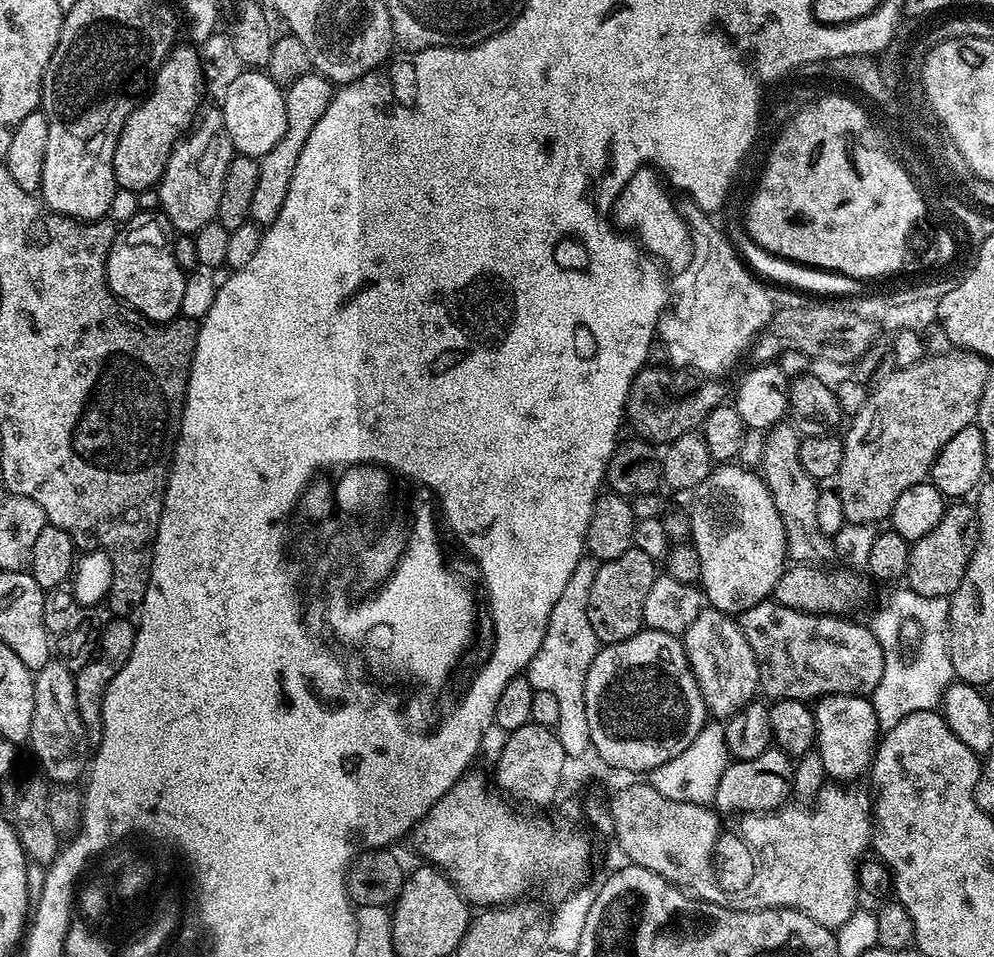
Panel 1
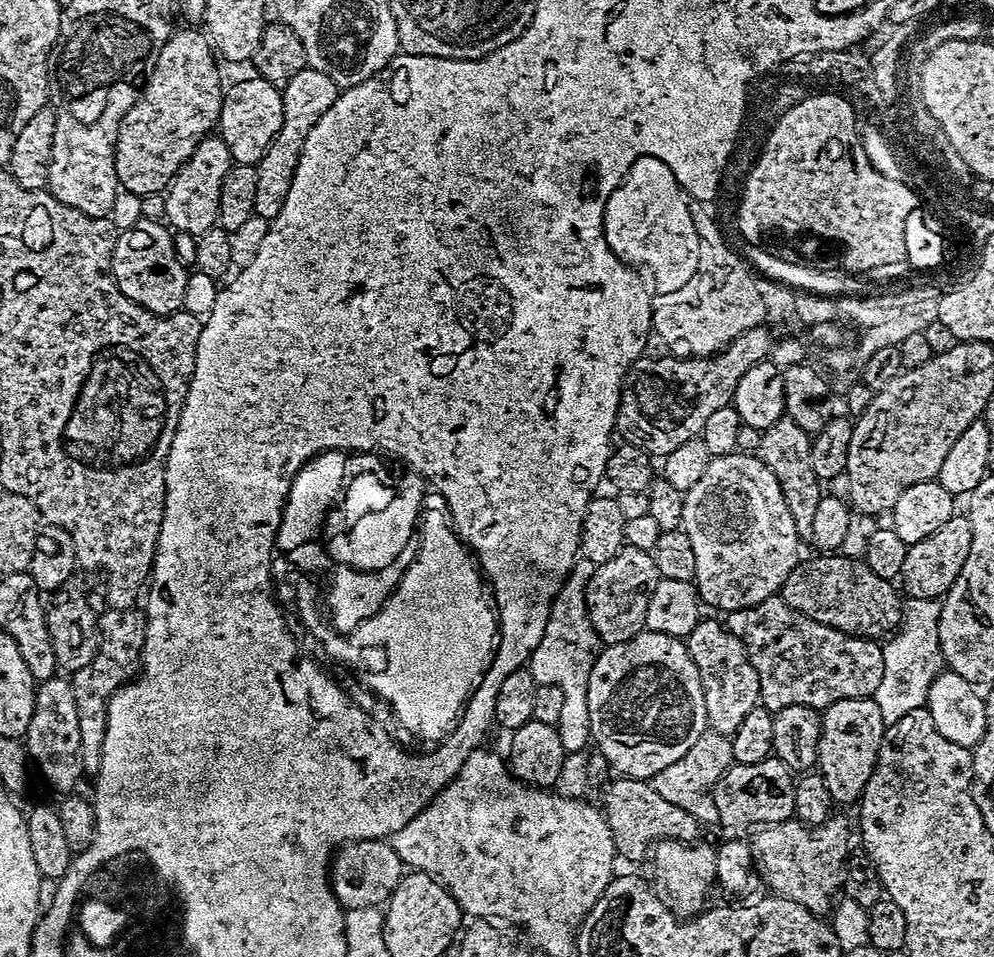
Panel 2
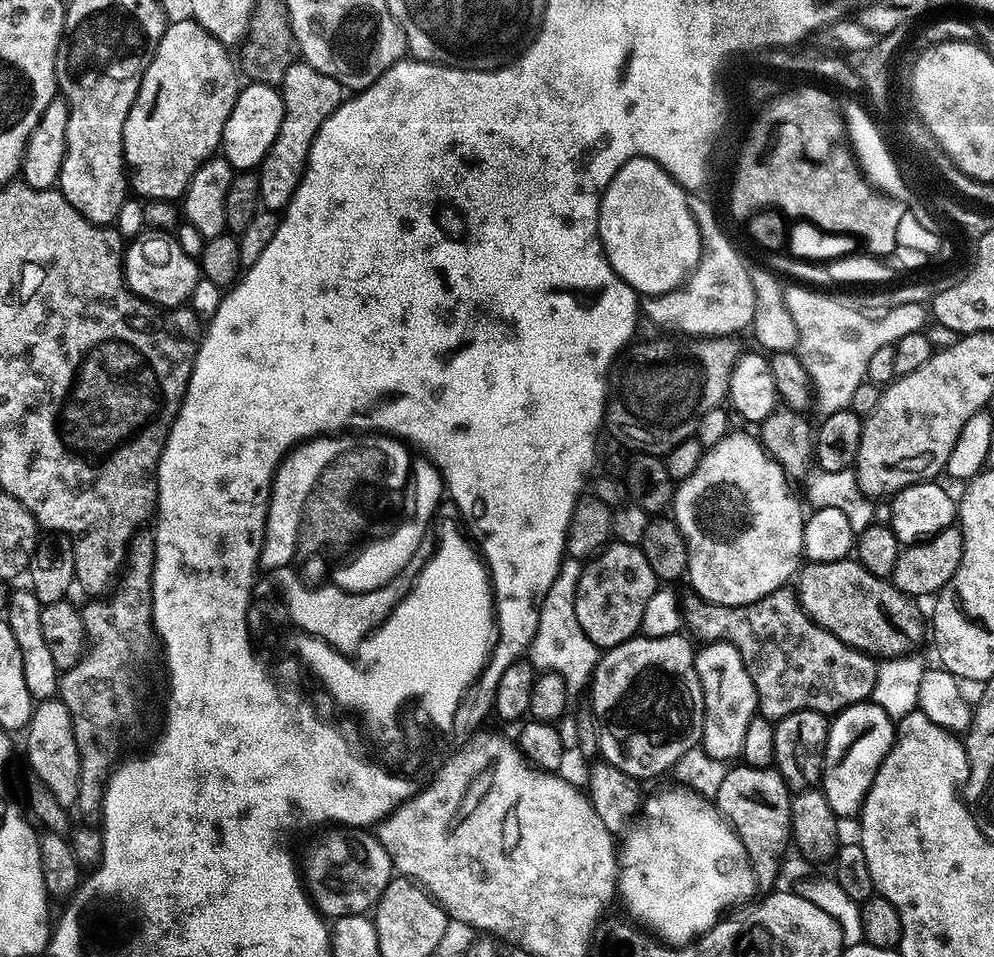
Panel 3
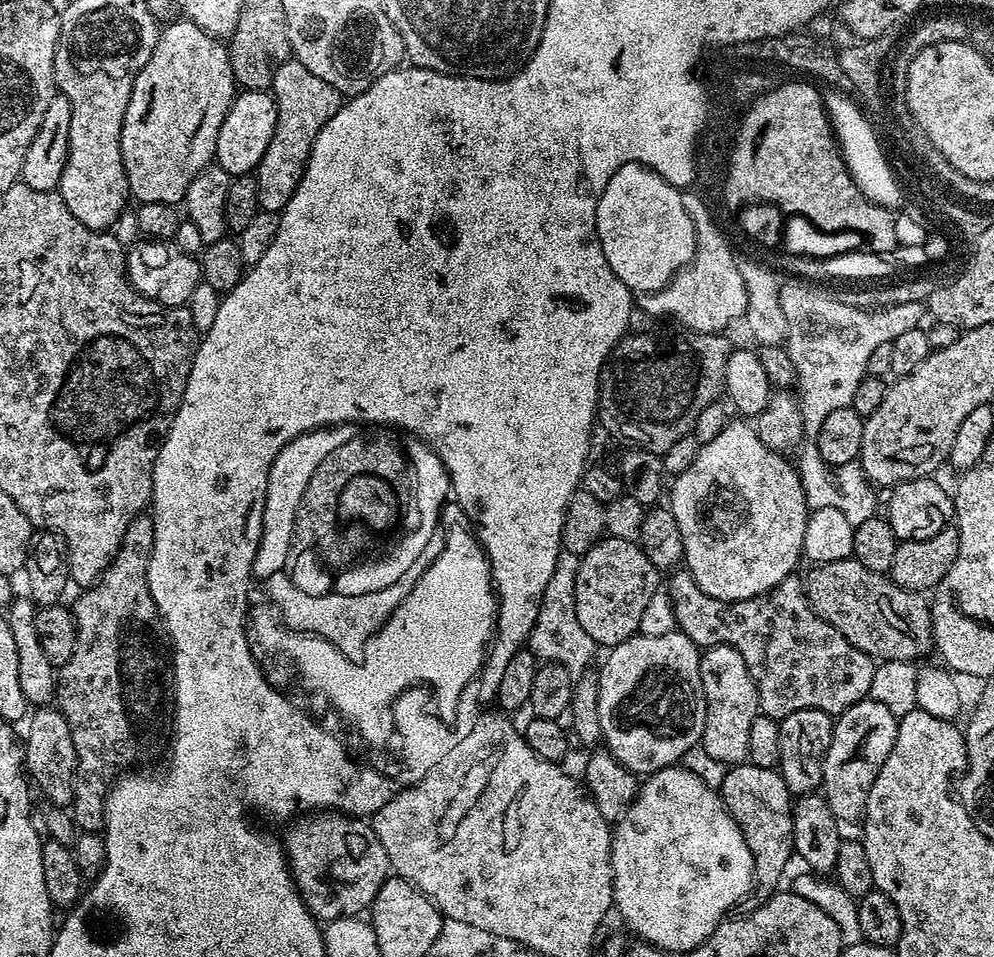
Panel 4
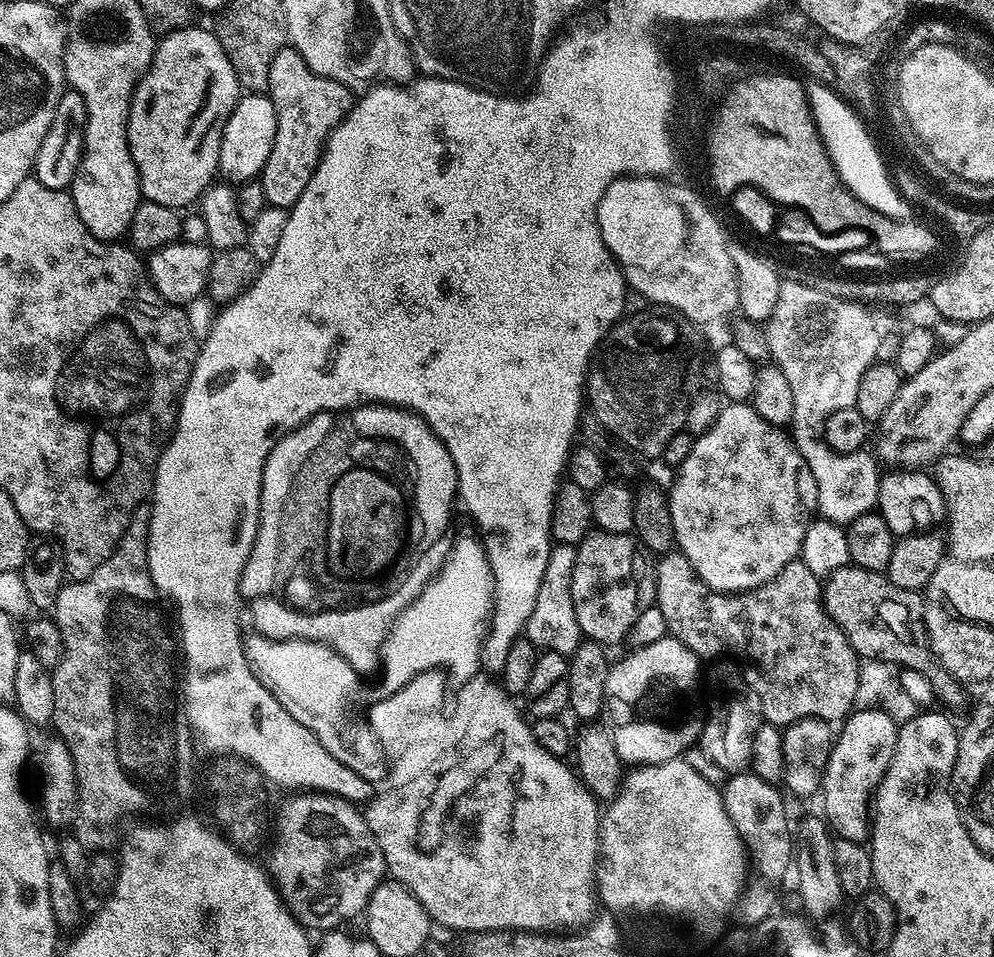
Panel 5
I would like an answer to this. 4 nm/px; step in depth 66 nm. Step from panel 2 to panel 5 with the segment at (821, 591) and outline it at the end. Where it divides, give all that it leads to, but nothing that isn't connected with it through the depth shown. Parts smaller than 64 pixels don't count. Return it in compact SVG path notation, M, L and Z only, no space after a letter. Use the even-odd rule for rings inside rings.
M849 564L840 567L825 579L822 603L828 616L846 634L851 648L861 659L876 659L894 664L896 668L916 669L928 678L939 699L952 698L957 694L959 683L942 666L940 656L933 651L929 642L924 599L919 591L895 586L885 573Z

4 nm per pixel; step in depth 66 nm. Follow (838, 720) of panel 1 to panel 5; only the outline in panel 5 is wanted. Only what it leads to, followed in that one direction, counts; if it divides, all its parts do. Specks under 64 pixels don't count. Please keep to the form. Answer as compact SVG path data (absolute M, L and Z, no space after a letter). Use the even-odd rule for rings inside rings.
M876 706L853 711L839 725L822 785L822 812L837 837L859 842L865 839L866 821L870 816L870 797L886 774L886 766L890 766L897 731L897 722Z

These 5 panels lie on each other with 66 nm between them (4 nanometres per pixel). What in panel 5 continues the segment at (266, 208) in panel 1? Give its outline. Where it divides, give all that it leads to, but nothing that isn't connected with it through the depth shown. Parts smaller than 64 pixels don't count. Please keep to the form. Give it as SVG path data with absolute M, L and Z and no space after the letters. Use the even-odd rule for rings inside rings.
M286 46L270 62L270 82L266 95L274 102L276 133L270 158L259 174L262 190L273 208L290 210L302 198L306 182L314 174L328 137L348 117L354 103L353 89L334 82L308 68L296 49Z

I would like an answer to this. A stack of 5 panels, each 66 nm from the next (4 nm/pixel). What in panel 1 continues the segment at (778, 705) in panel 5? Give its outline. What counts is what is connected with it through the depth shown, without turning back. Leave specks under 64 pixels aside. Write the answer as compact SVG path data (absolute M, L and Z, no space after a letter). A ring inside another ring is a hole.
M765 602L762 604L755 604L750 610L739 613L738 623L741 630L744 632L746 642L750 642L750 646L754 650L756 660L760 664L760 688L766 695L772 696L773 701L777 700L802 700L805 702L815 702L821 696L857 696L871 697L875 692L878 682L882 678L882 670L884 669L884 651L880 645L880 636L877 635L871 627L865 626L863 628L860 624L855 624L852 620L844 620L848 618L841 618L839 615L812 615L808 612L802 612L798 609L788 609L775 602Z

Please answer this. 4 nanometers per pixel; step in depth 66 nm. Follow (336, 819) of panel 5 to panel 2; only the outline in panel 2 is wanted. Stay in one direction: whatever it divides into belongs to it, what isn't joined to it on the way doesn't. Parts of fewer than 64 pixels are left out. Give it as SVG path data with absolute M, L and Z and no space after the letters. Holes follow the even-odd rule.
M387 839L378 840L350 840L340 845L336 849L330 861L330 883L332 893L340 903L341 908L380 908L387 905L388 899L392 897L392 892L398 886L398 882L403 878L406 865L400 861L398 854L392 848Z

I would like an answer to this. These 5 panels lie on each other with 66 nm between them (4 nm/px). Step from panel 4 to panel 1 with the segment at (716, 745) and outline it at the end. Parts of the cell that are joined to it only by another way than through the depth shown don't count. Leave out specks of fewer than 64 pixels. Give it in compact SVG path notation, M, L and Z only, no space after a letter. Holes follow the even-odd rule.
M705 606L700 609L698 618L694 618L690 630L686 630L682 637L684 653L688 659L688 664L692 668L694 678L700 687L700 693L704 699L705 709L712 712L716 718L731 718L737 712L741 712L747 704L753 703L755 692L760 688L760 664L756 660L754 650L750 642L746 642L744 632L741 630L739 623L729 613L719 612L718 609Z

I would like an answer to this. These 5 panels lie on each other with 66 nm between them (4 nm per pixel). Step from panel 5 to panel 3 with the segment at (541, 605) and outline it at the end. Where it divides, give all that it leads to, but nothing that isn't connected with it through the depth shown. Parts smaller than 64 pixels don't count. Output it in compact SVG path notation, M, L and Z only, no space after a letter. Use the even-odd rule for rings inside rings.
M565 559L558 574L554 578L554 586L546 590L546 598L538 614L538 630L534 634L532 644L526 656L533 668L540 672L553 672L566 682L569 693L576 694L589 687L596 663L600 661L602 652L586 638L582 626L578 626L578 613L574 611L574 598L578 594L578 578L580 577L581 561Z

